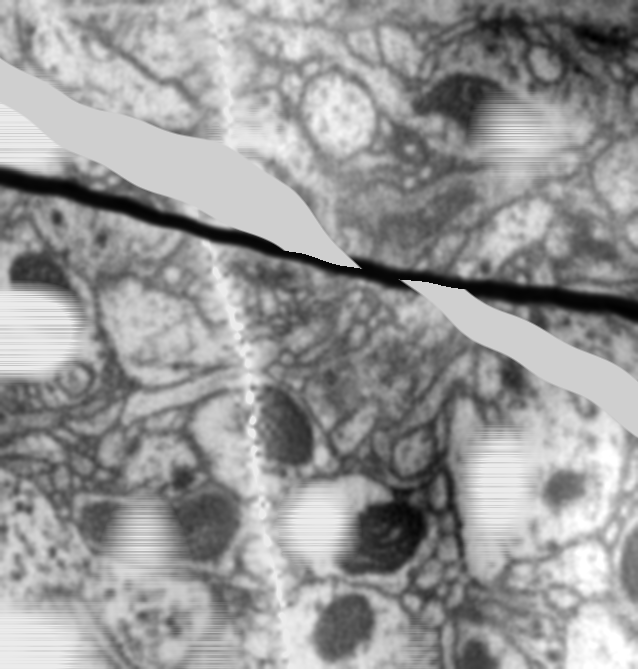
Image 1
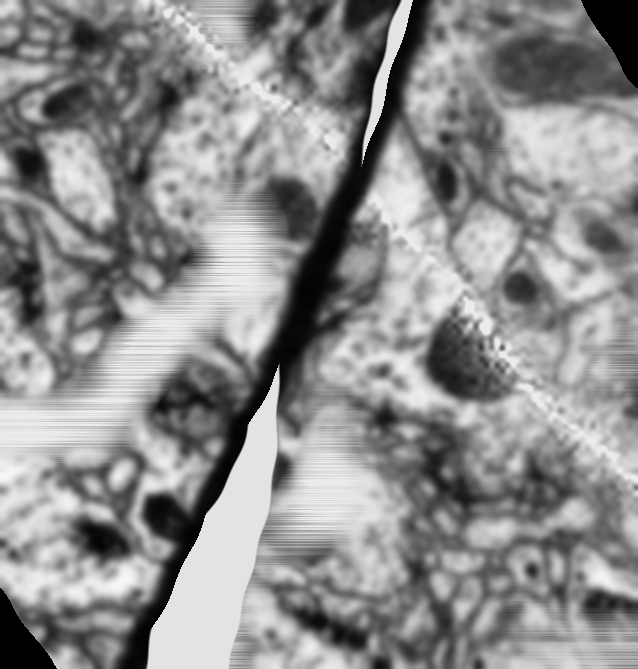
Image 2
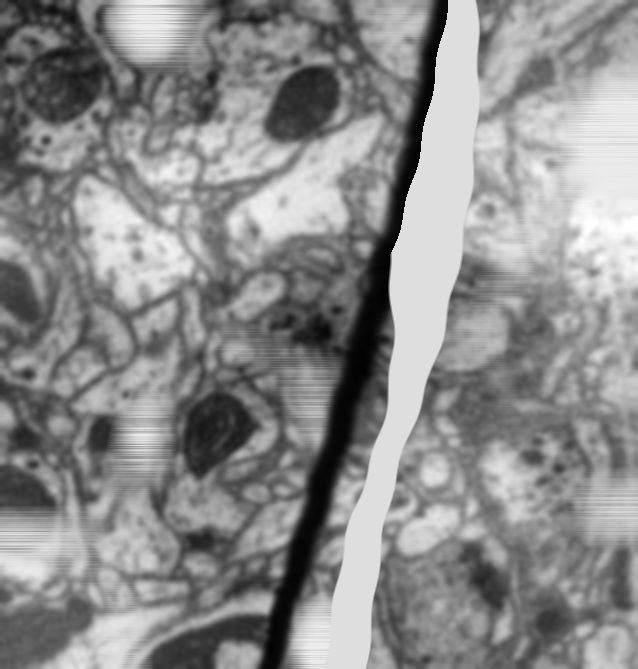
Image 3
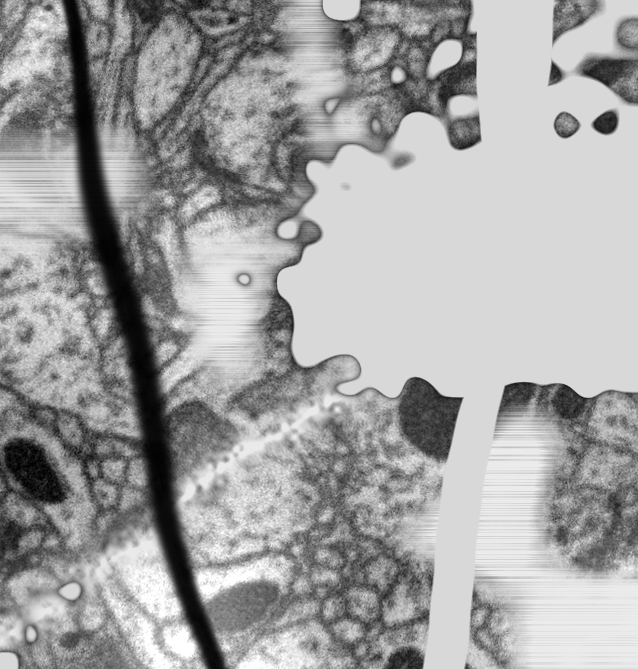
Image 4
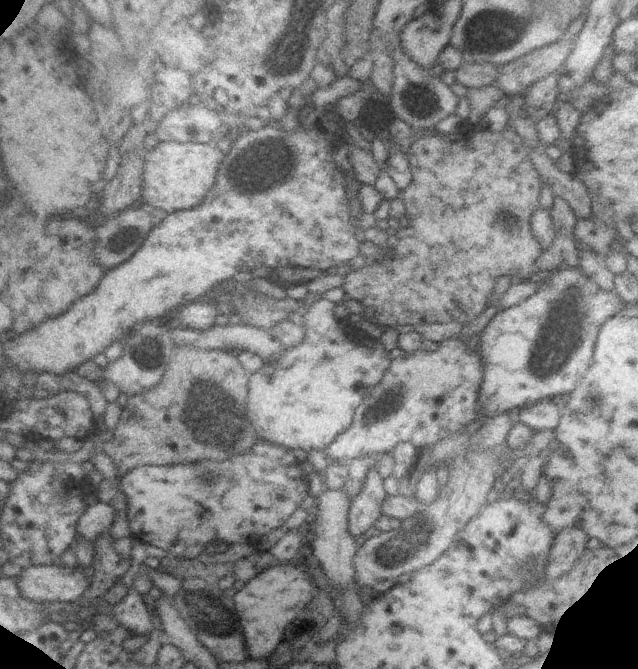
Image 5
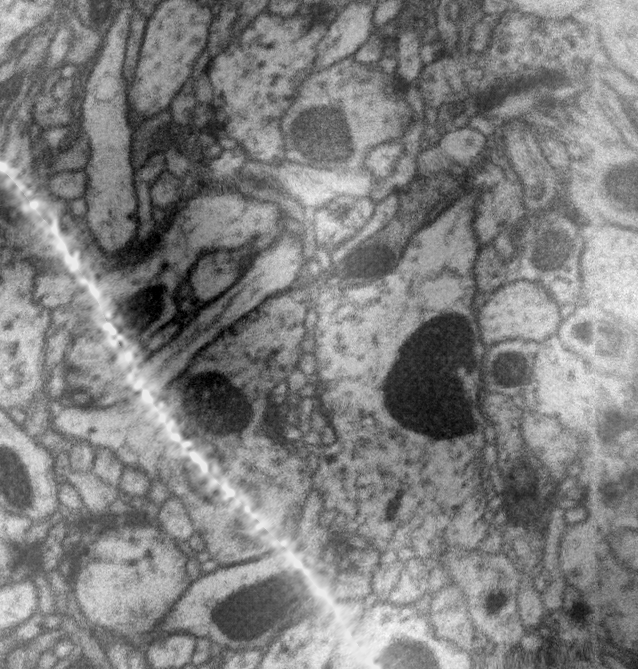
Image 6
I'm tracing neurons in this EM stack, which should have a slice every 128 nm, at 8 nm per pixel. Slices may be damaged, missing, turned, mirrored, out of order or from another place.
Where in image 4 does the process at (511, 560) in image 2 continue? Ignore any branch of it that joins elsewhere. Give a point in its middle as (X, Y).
(364, 602)

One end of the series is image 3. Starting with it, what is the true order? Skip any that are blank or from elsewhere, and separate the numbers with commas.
3, 1, 5, 2, 4, 6

